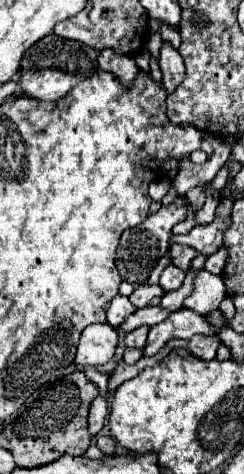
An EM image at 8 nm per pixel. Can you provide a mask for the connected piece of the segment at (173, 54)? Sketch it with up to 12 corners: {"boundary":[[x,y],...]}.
{"boundary":[[167,41],[159,51],[163,87],[171,93],[185,79],[179,51]]}

